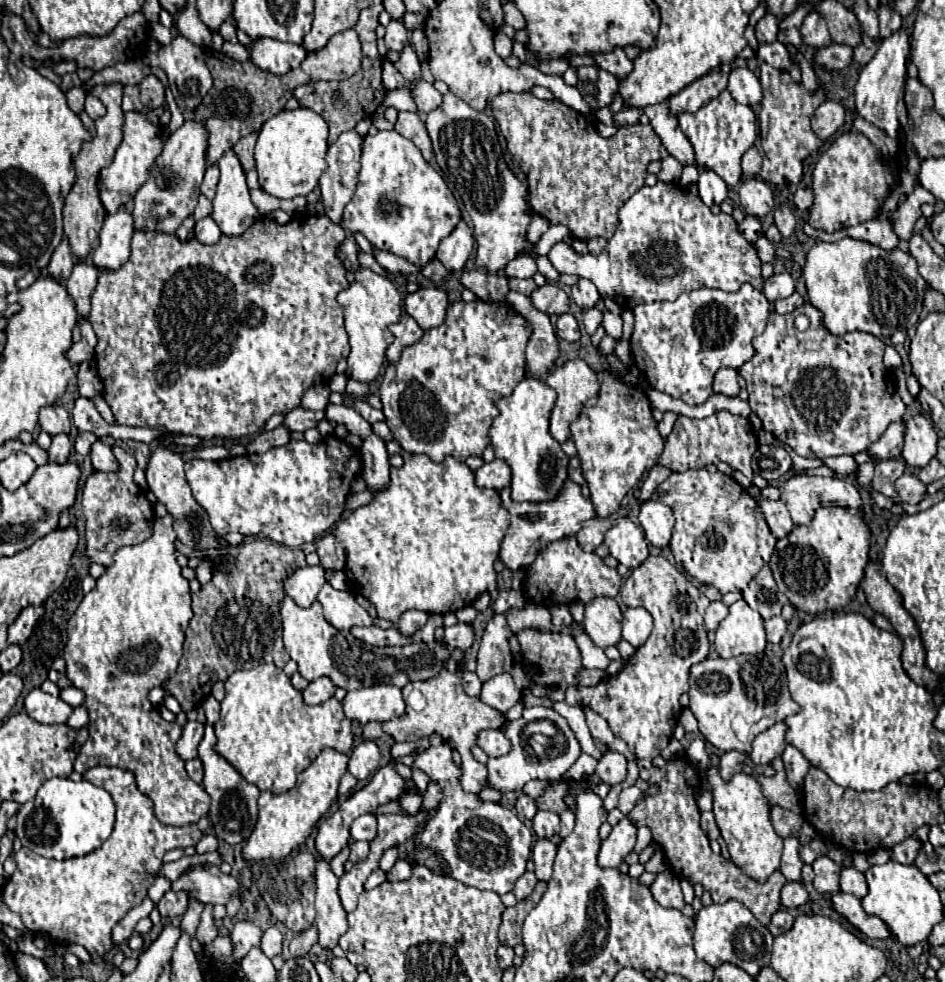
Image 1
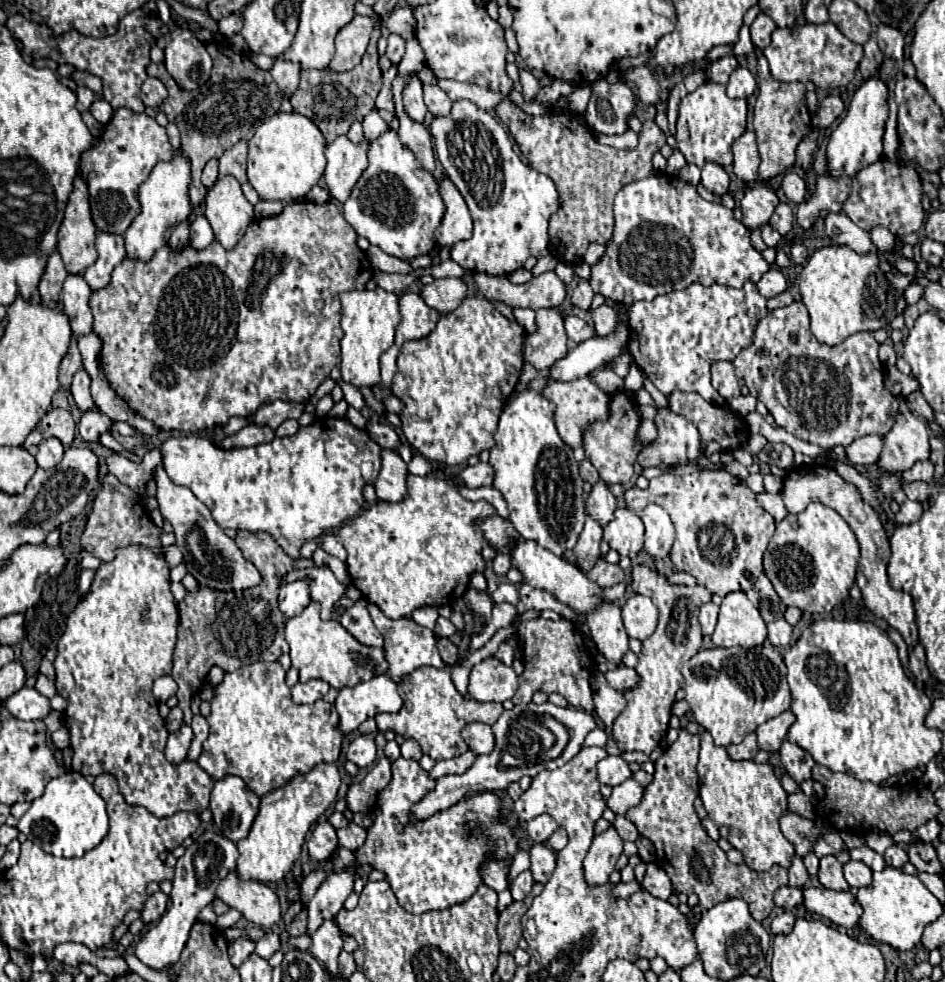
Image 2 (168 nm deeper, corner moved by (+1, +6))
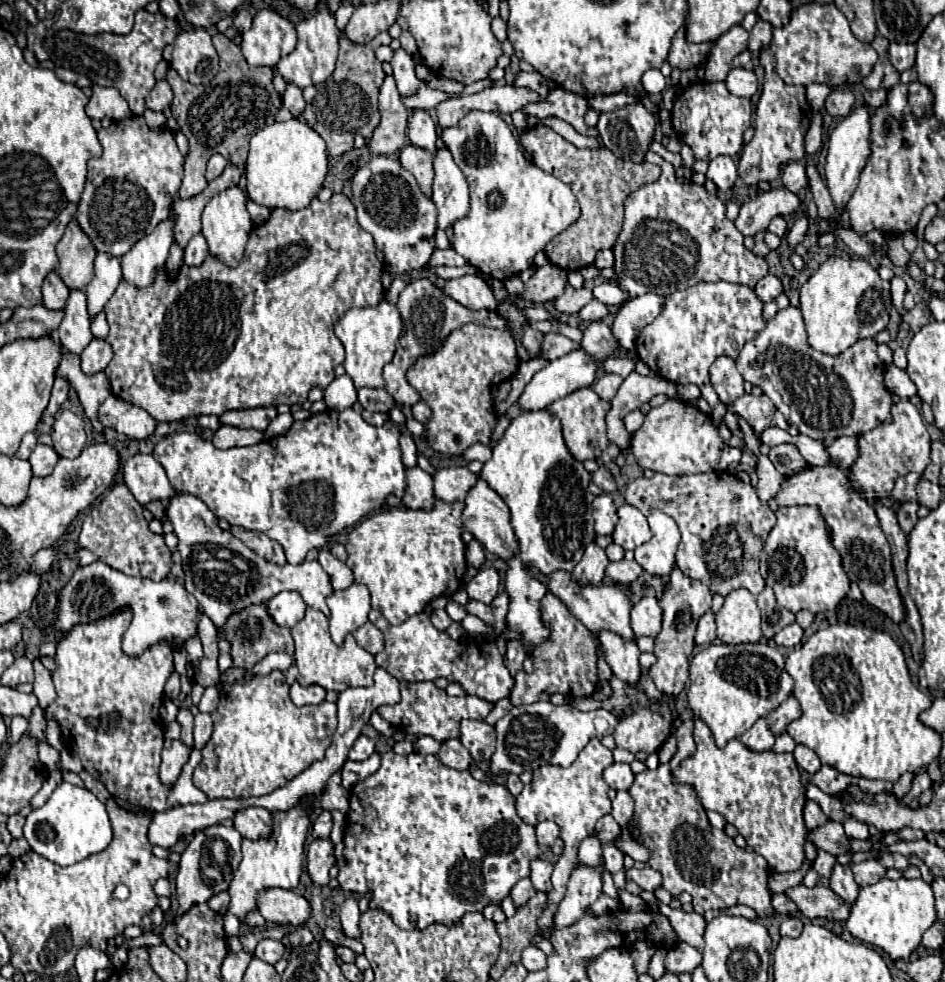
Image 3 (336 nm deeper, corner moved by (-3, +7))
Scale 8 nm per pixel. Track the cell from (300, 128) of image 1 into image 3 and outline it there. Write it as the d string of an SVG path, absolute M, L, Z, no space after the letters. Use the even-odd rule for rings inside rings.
M302 119L272 123L256 131L250 139L250 153L246 159L248 197L266 207L304 209L322 189L326 177L328 153L324 139Z

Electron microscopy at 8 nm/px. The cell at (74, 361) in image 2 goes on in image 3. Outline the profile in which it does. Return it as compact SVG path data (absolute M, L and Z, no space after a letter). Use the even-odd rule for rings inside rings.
M56 377L56 383L54 383L54 389L52 389L52 397L50 397L50 403L46 407L44 413L48 415L56 415L60 411L60 405L68 399L68 391L70 391L70 383L64 379L64 377Z

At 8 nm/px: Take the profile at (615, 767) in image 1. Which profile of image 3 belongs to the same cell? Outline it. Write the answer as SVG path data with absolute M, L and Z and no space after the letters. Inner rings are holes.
M612 763L610 767L604 769L604 781L616 791L628 789L634 781L634 773L628 763Z

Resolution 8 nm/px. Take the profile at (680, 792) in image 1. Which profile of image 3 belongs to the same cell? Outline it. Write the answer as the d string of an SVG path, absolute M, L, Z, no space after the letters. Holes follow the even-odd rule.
M686 719L678 727L676 739L678 751L670 761L670 769L646 769L636 775L634 785L630 787L630 795L636 803L630 823L632 837L650 849L648 865L662 873L662 887L674 897L682 891L690 893L696 913L704 915L706 911L724 911L738 903L752 907L758 917L774 913L770 903L772 893L768 889L766 859L758 853L746 853L730 843L730 839L714 835L694 787L674 781L674 769L696 751L692 719Z

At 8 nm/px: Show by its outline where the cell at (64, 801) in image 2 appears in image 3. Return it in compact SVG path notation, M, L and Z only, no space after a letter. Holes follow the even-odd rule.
M62 781L44 807L34 809L26 817L24 837L32 851L58 865L74 865L98 851L104 851L112 841L112 825L104 803L88 789Z

